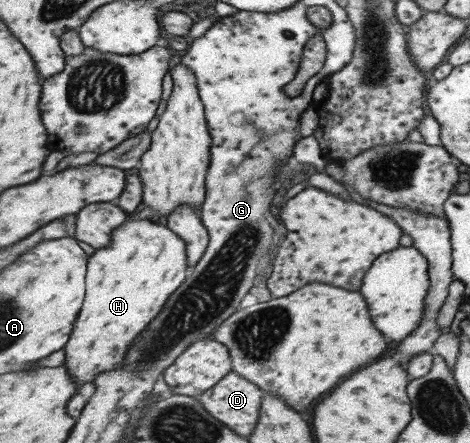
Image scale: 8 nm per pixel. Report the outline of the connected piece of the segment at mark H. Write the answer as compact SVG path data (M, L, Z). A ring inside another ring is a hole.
M133 211L127 214L124 224L114 228L108 246L87 256L82 308L63 346L63 364L76 389L93 382L100 372L120 368L130 342L156 318L170 294L186 278L189 269L184 245L156 219Z

